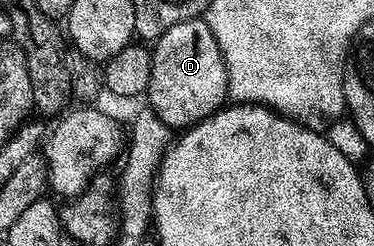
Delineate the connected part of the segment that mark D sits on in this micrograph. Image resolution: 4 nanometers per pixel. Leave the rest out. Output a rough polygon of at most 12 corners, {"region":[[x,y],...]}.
{"region":[[207,19],[170,26],[151,53],[146,104],[187,130],[229,99]]}

